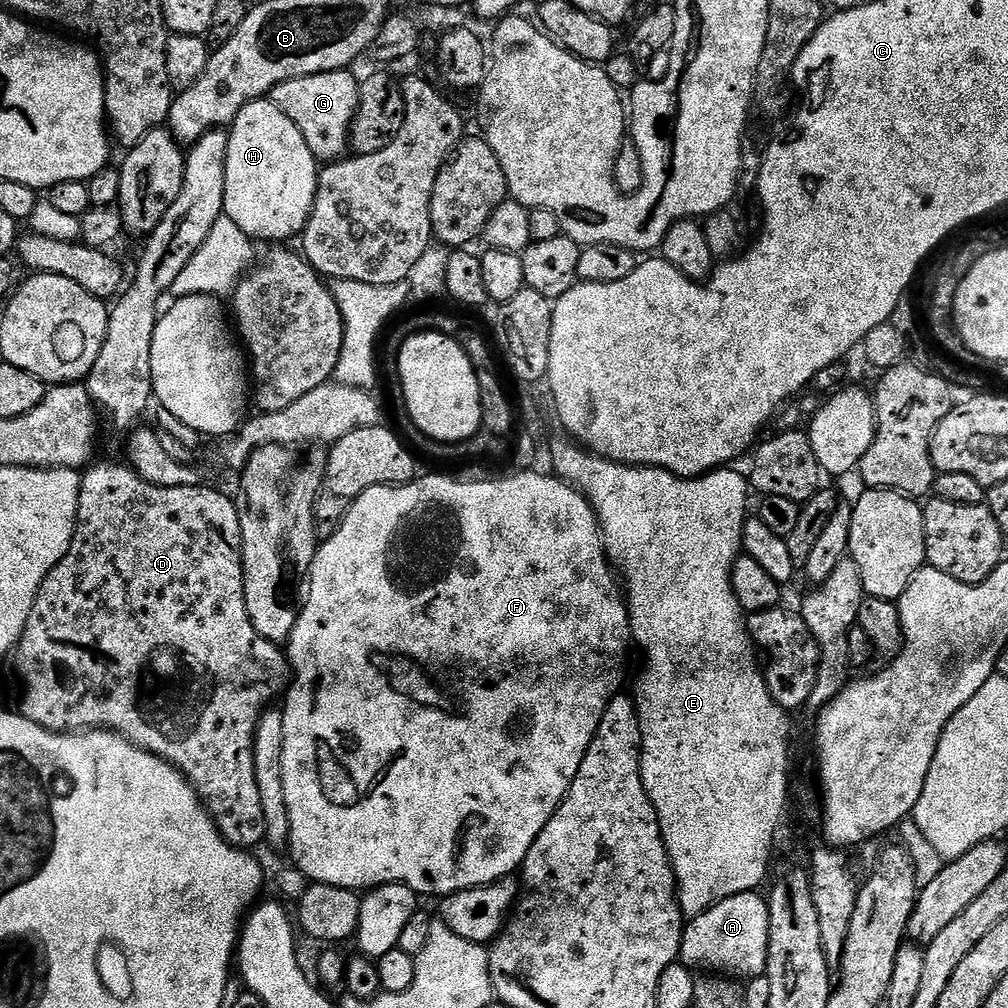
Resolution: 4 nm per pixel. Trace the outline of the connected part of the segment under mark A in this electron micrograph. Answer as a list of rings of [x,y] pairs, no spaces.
[[[759,891],[743,892],[718,902],[700,916],[691,917],[680,943],[679,963],[700,974],[739,978],[741,981],[763,977],[768,971],[770,914],[767,899],[760,895]]]

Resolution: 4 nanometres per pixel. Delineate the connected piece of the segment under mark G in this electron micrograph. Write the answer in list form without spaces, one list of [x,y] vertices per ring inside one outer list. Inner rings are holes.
[[[348,70],[310,74],[282,82],[270,93],[272,104],[302,130],[317,161],[335,162],[349,155],[352,123],[360,105],[360,80],[352,74]]]

